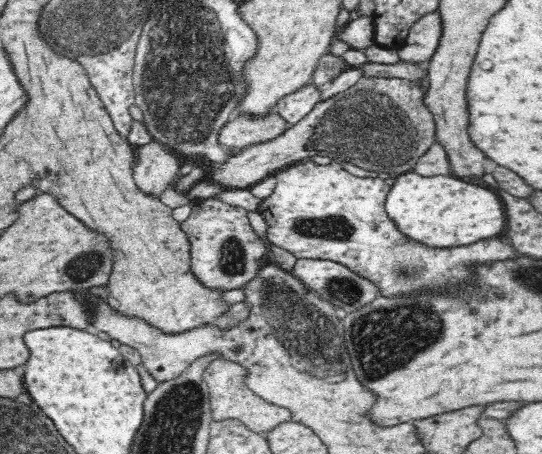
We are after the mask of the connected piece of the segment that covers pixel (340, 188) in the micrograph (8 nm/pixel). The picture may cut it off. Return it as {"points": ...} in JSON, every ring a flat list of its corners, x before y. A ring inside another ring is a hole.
{"points":[[315,159,301,161,277,171,277,184,274,192,257,206,257,216,265,220,266,243,271,246,283,248,291,252,297,259,311,258,334,260,340,262,358,275,372,280,376,285,381,286,383,296,392,296,398,292,410,292,418,288,430,288,434,292,442,290,440,286,458,282,466,278,472,280,471,266,474,263,486,261,501,261,508,257,515,257,516,251,505,239,495,237,483,239,476,244,468,244,452,250,442,248,426,248,423,244,406,240,407,236,400,234,393,222,388,218,385,211,385,200,391,186,384,183,384,176,374,178,358,178,350,174,338,161,331,161,328,164,316,164]]}

